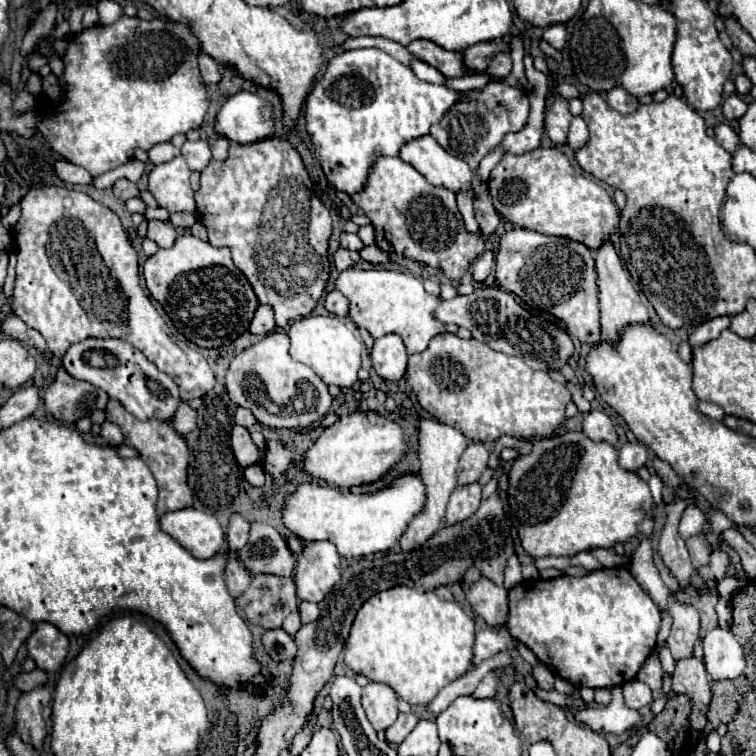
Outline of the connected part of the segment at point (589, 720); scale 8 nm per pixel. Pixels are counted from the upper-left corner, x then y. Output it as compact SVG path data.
M616 685L610 689L612 701L606 707L586 707L580 693L574 691L572 717L586 723L596 733L614 733L622 735L624 731L634 729L642 723L642 713L638 709L628 709L622 697L622 687Z

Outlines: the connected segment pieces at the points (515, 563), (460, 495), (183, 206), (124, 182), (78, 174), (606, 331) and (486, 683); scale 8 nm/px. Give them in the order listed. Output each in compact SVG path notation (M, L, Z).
M512 555L508 559L508 565L506 565L506 571L504 571L506 579L504 579L504 587L506 589L512 589L514 585L518 585L522 581L522 573L520 573L520 561L516 559L516 555Z
M478 483L456 487L452 491L452 497L448 499L448 507L446 507L448 525L460 523L460 521L468 519L470 515L474 515L480 505L480 499L482 499L482 487Z
M182 155L162 165L154 165L148 177L148 191L154 195L160 207L168 209L170 213L196 213L194 193L190 189L190 169Z
M118 179L118 181L112 185L112 191L114 191L114 195L116 195L118 199L122 199L122 201L126 201L126 199L130 199L130 197L138 197L138 187L136 187L136 183L132 183L132 181L128 181L128 179Z
M64 159L56 163L56 173L66 183L92 183L94 181L94 177L84 167L78 167Z
M606 241L598 251L596 251L596 271L598 271L598 287L600 287L600 323L602 323L602 339L610 341L612 345L618 343L620 333L628 325L638 325L638 323L650 323L650 315L646 305L642 305L640 295L636 293L634 285L624 273L622 261L610 241Z
M488 673L480 685L476 687L476 691L472 693L472 697L476 699L488 699L488 697L494 697L496 693L496 683L498 683L498 673Z

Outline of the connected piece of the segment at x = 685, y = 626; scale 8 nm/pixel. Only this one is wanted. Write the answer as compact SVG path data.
M674 599L668 605L670 617L672 617L672 629L668 635L668 647L674 655L674 659L690 657L694 651L694 641L698 639L698 629L700 629L700 615L694 605L682 603Z

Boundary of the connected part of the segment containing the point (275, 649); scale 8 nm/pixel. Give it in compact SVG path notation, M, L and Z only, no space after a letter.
M274 629L274 631L266 631L262 637L262 643L268 651L268 655L278 663L284 659L292 659L296 655L296 643L294 639L284 633L282 629Z

